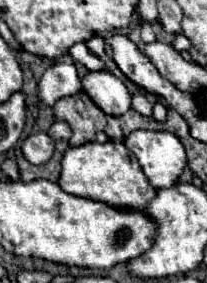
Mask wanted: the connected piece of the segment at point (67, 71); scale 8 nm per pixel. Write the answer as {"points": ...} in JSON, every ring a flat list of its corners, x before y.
{"points":[[55,64,51,66,37,84,37,98,45,106,53,106,59,98,81,92,81,78,77,76,75,64]]}

